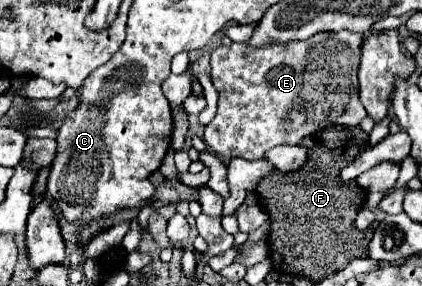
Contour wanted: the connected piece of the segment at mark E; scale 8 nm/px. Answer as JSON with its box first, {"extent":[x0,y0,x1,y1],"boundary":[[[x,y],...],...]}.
{"extent":[204,30,366,160],"boundary":[[[340,30],[340,32],[320,32],[314,34],[308,40],[296,40],[296,42],[286,42],[286,44],[278,44],[278,42],[270,42],[268,46],[248,46],[246,42],[232,42],[232,46],[220,46],[212,52],[210,58],[210,78],[212,84],[218,88],[220,98],[218,98],[218,112],[214,116],[214,120],[204,128],[204,142],[222,158],[230,160],[230,158],[246,158],[246,160],[256,160],[256,158],[264,158],[264,154],[278,146],[278,144],[300,144],[304,138],[316,134],[320,128],[328,128],[328,126],[358,126],[360,120],[366,116],[364,106],[360,102],[360,90],[358,90],[358,66],[360,66],[360,46],[362,46],[364,38],[356,32],[350,30]]]}

